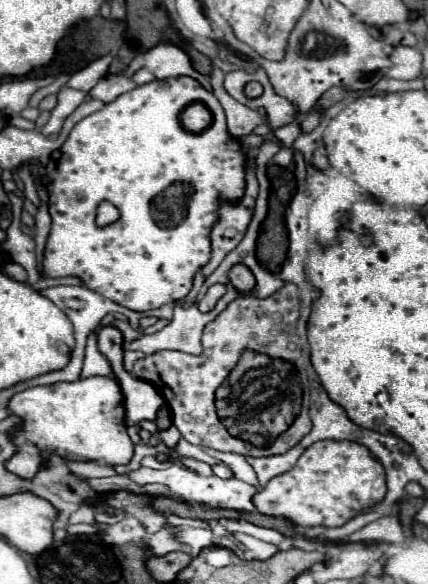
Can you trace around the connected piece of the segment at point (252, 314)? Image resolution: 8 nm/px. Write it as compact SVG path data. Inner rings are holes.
M285 284L283 290L273 296L261 300L257 296L239 296L235 298L213 322L209 322L203 330L203 354L191 356L175 350L161 350L151 356L145 356L135 362L133 376L151 382L165 402L171 408L173 424L181 432L181 436L197 444L201 448L213 448L221 452L235 452L241 456L273 456L285 454L289 448L301 442L305 434L311 430L309 408L301 408L301 414L295 422L285 430L269 448L255 448L249 442L233 438L215 412L215 390L223 384L229 372L235 368L241 352L251 348L255 352L267 354L271 358L281 358L287 362L301 358L299 336L295 332L295 324L299 318L299 290L295 284Z

